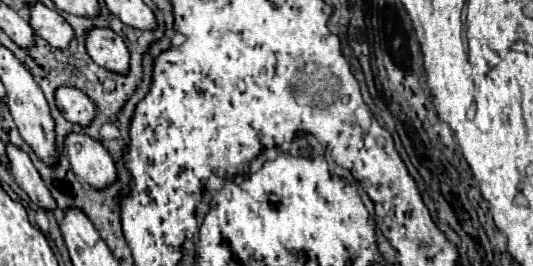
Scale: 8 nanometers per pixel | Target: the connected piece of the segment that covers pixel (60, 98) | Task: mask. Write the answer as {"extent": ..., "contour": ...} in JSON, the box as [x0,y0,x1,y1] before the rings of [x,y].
{"extent":[55,88,95,128],"contour":[[[57,88],[55,102],[57,102],[59,112],[71,124],[79,124],[81,128],[85,128],[95,120],[93,100],[77,88]]]}

